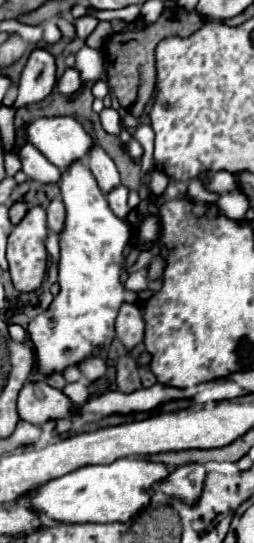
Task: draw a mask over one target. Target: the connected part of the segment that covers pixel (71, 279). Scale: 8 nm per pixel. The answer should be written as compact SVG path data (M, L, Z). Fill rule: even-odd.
M75 160L71 166L61 170L59 178L61 198L67 210L65 216L65 228L61 232L61 258L59 258L59 294L51 302L49 310L41 312L35 320L29 322L29 340L33 342L35 354L37 354L37 366L43 374L61 372L69 364L77 364L83 358L95 354L97 346L109 342L115 336L115 318L119 312L119 306L124 302L137 303L137 293L125 290L121 284L121 264L123 264L123 250L129 242L131 228L125 220L117 218L113 210L107 204L105 194L99 190L99 184L95 182L95 176L91 170L87 170L87 164L83 160Z

